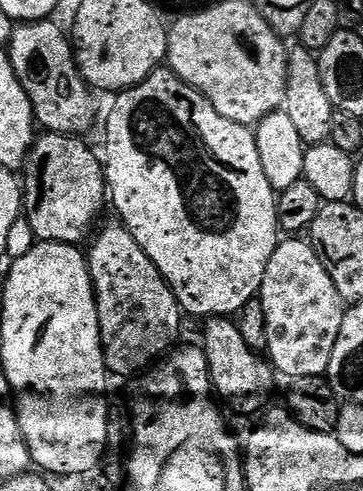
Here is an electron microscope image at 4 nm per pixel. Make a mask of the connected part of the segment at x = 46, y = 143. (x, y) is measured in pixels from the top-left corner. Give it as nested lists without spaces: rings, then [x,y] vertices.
[[[48,131],[39,134],[30,147],[24,168],[24,217],[28,225],[32,225],[32,233],[36,233],[38,240],[43,243],[85,244],[91,238],[102,210],[108,207],[106,172],[102,169],[99,152],[94,152],[86,141],[77,135]]]

